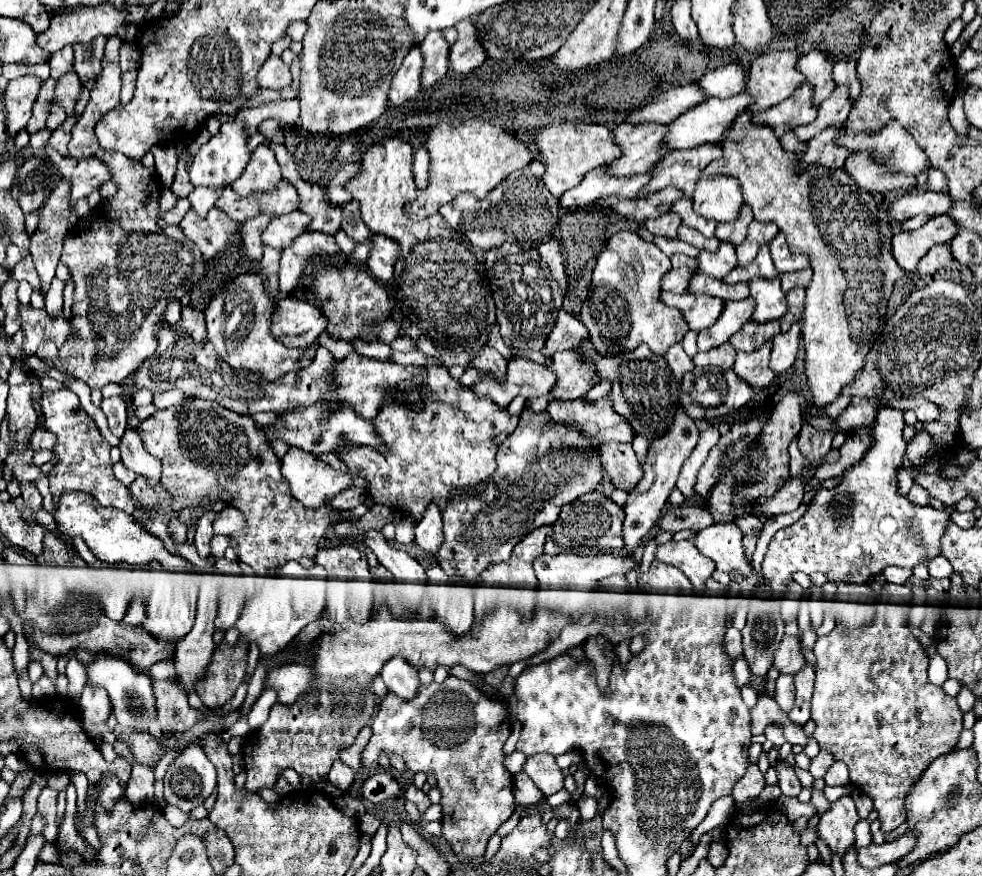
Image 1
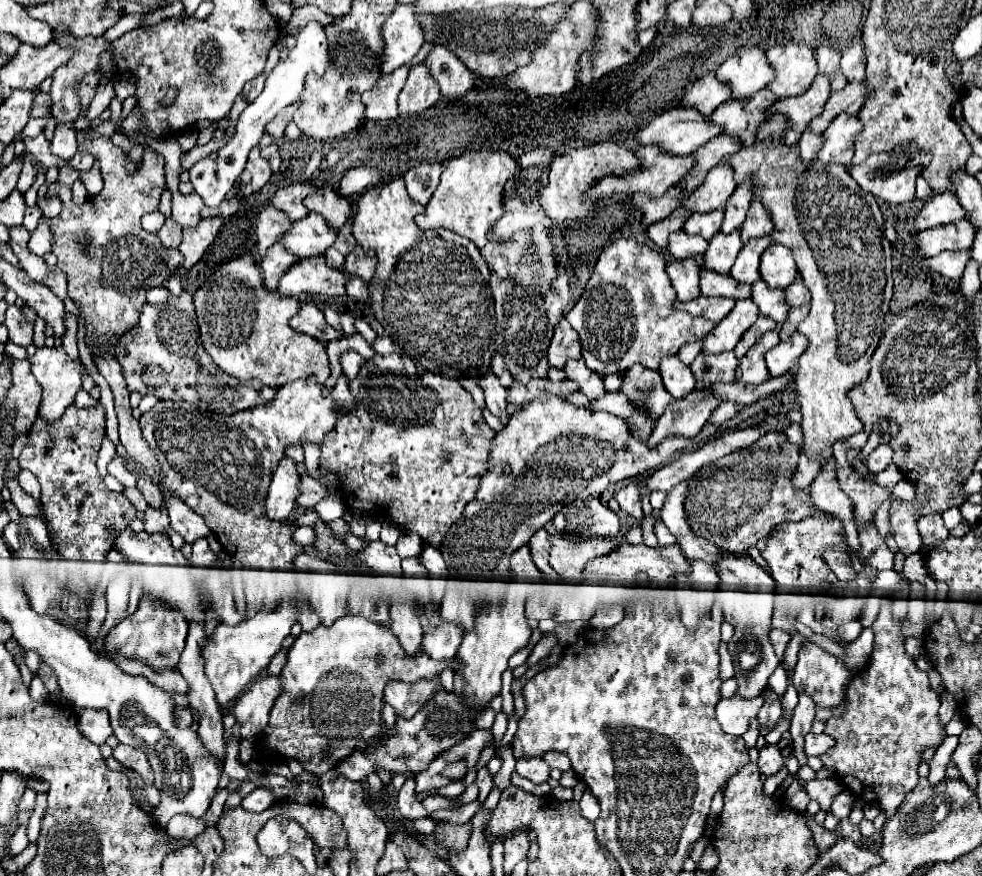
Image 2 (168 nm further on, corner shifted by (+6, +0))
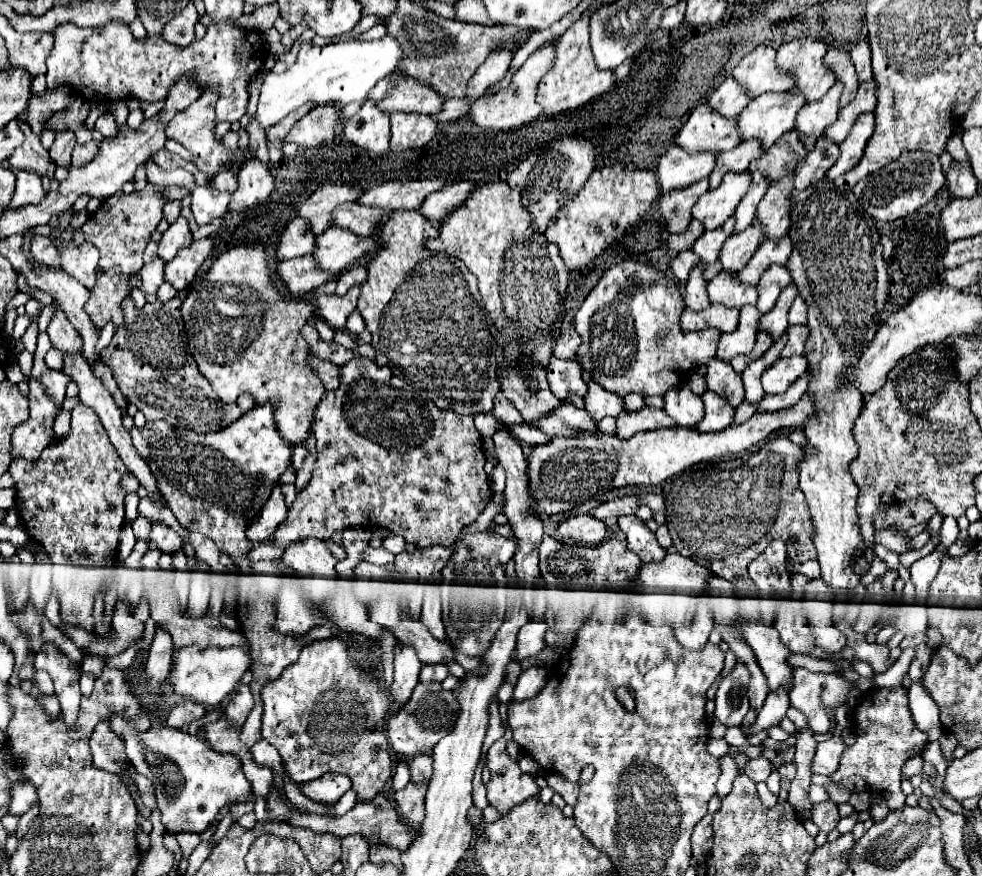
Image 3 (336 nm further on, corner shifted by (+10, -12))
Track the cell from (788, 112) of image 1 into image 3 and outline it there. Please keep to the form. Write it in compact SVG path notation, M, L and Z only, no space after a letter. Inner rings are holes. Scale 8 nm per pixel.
M836 81L822 99L814 103L806 103L798 111L796 131L802 137L806 151L810 151L810 147L814 147L814 139L818 139L818 135L822 135L824 129L836 121L840 93L842 93L842 83Z

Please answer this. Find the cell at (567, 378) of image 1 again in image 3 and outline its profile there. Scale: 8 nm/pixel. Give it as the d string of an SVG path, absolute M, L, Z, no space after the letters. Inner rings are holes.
M588 381L588 391L584 395L584 405L586 411L592 415L592 419L602 419L602 417L618 417L618 411L624 411L624 403L618 395L606 391L594 381Z

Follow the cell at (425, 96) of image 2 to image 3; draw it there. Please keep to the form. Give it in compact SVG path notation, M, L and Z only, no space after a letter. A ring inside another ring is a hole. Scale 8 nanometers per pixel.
M396 111L390 115L392 135L390 135L390 149L392 151L406 151L414 147L426 145L436 131L436 123L426 113L404 113Z

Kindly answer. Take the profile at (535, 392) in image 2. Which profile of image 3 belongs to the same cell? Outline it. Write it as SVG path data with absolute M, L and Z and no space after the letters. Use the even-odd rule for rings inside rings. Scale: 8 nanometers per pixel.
M562 403L556 411L550 411L544 419L536 423L548 437L552 435L576 435L576 431L596 431L596 421L586 415L586 409L578 409L574 405Z

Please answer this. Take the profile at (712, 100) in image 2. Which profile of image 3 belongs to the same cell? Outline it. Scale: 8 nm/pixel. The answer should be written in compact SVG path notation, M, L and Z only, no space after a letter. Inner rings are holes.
M732 77L724 79L718 87L714 87L710 93L708 93L708 99L706 103L716 111L720 113L722 117L726 119L732 119L738 115L738 111L742 111L742 107L746 107L746 103L750 101L752 97L746 95L746 89L742 85L738 85Z

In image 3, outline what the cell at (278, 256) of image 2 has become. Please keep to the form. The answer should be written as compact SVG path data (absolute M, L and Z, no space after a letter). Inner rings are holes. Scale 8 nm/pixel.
M312 255L282 261L278 263L276 273L292 297L300 297L312 289L318 289L326 281L336 279L336 275L318 269Z

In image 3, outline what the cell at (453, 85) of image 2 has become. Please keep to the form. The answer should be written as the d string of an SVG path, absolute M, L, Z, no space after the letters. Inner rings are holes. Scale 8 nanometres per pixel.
M414 77L402 79L382 101L378 101L378 107L382 111L418 111L418 113L430 113L438 115L444 105L444 97L434 91L430 85L420 83Z

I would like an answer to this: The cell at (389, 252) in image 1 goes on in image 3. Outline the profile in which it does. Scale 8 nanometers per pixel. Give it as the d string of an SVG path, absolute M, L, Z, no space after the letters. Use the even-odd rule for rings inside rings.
M354 265L354 267L350 267L348 271L340 273L336 293L338 293L338 295L344 295L350 287L354 287L354 285L362 285L364 281L366 281L366 267L362 267L362 265Z

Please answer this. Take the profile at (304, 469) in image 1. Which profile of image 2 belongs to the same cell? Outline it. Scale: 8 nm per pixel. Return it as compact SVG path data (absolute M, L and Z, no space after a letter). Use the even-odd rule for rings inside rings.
M284 457L272 477L270 491L266 497L266 517L274 521L286 521L296 509L296 495L300 487L300 475L294 461Z

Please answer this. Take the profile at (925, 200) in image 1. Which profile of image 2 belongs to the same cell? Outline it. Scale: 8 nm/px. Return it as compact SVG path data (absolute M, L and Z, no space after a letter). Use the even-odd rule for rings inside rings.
M944 191L944 193L934 193L930 201L922 207L916 219L916 227L918 231L924 231L924 229L938 227L938 225L956 223L960 219L966 219L966 211L962 209L954 193Z

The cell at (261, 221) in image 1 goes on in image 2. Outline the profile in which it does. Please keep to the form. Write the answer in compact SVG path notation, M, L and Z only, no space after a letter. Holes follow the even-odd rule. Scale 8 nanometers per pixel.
M268 205L258 221L256 221L256 237L258 237L258 253L266 255L268 247L272 247L286 231L292 227L292 221L288 219L286 213L278 211L276 207Z

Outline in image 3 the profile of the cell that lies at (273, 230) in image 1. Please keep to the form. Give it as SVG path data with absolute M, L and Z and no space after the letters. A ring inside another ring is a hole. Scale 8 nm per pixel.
M328 227L324 233L316 235L314 261L320 269L338 273L354 263L360 263L370 251L374 251L378 241L374 237L354 235L342 227Z

